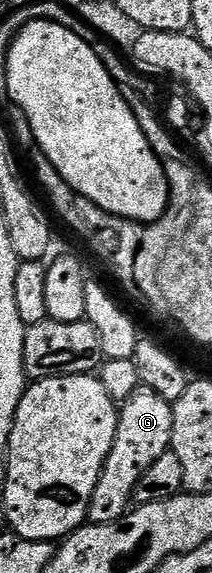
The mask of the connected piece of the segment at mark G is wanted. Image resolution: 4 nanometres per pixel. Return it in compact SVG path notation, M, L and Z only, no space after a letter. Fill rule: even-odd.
M140 386L119 408L120 420L114 433L114 445L104 462L98 485L94 485L94 497L90 497L87 522L94 525L110 525L124 518L133 506L138 481L172 446L174 413L172 403L156 395L154 389Z

